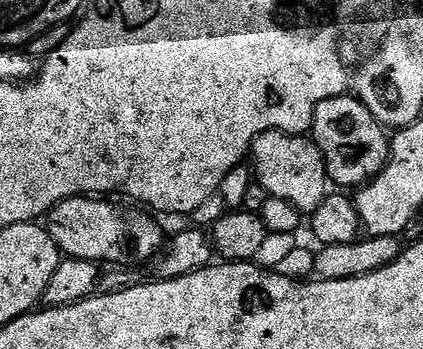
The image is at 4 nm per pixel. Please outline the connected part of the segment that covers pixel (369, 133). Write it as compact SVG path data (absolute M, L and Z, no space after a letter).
M353 96L329 98L318 103L318 107L314 113L312 140L317 144L324 156L327 179L333 185L335 182L338 185L335 187L338 188L346 188L342 186L354 186L353 188L365 186L371 178L375 178L377 174L381 174L382 169L386 167L386 160L390 156L390 138L387 131L384 129L382 123L376 120L376 116L372 116L372 112L368 107Z

